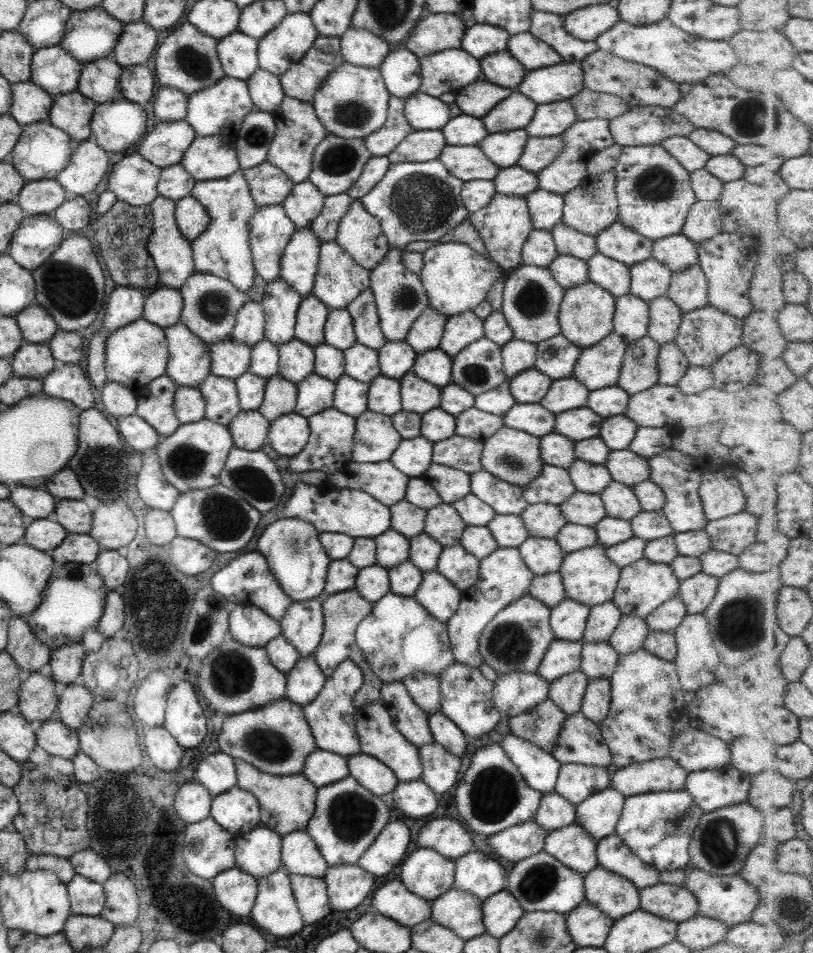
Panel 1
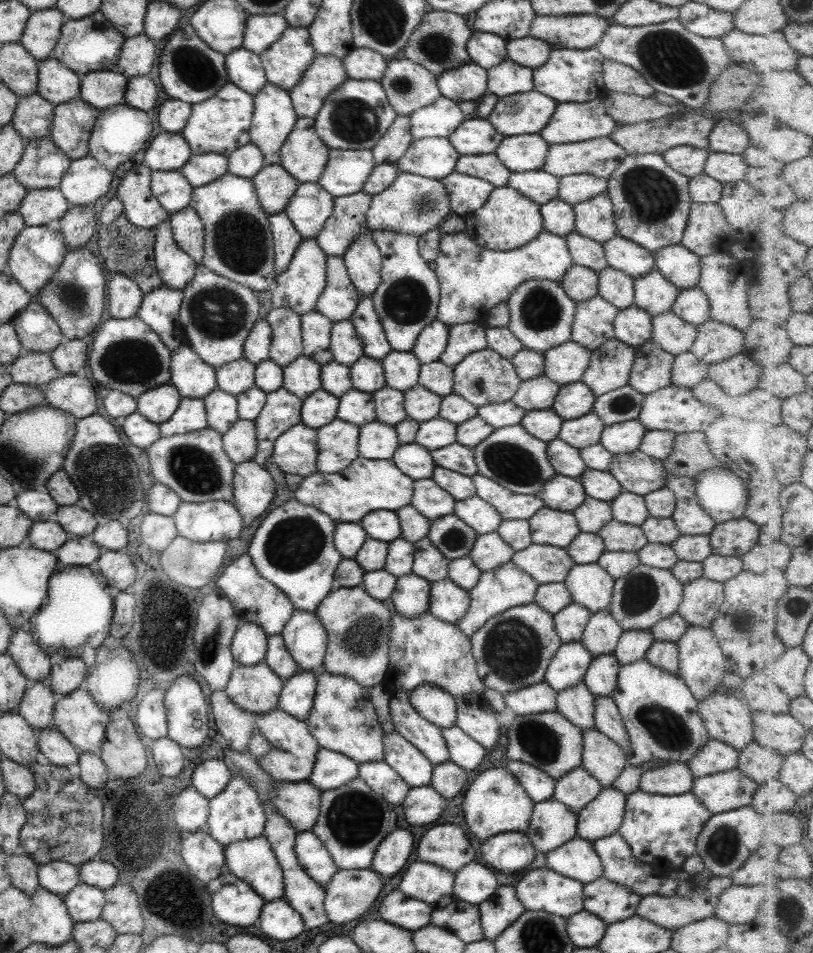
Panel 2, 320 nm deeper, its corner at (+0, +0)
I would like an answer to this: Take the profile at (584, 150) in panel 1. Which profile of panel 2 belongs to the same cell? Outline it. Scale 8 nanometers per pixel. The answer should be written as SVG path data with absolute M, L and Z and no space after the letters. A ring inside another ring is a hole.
M577 174L560 178L556 198L573 206L603 193L606 193L605 179L587 174Z

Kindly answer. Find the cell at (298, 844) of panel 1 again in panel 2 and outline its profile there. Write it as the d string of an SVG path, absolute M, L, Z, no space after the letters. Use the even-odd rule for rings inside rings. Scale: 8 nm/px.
M311 831L296 833L293 848L299 866L319 886L324 887L338 871L323 843Z

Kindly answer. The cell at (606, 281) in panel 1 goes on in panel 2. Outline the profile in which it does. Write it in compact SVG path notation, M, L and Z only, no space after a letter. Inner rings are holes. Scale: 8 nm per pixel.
M609 266L600 270L597 276L597 295L603 301L610 303L617 310L623 310L633 305L634 279Z

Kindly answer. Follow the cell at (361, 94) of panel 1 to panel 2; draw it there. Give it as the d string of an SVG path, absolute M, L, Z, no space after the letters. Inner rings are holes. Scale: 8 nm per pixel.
M348 78L323 101L314 118L314 131L328 149L371 150L395 117L378 81Z

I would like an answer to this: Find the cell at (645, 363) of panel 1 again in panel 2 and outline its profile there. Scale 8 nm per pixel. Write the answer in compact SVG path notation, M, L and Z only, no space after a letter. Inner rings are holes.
M649 340L634 348L635 356L628 385L646 395L672 384L671 369L674 356Z

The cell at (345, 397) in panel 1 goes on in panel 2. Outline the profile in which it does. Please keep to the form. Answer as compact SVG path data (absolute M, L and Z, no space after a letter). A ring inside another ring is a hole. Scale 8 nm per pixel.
M351 388L338 398L336 418L358 427L376 420L372 393Z

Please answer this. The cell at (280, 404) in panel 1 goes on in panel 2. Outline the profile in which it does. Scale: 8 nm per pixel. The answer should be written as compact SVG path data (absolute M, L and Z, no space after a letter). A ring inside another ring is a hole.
M283 387L266 393L266 401L253 420L256 433L256 453L252 461L264 466L272 456L273 443L291 426L300 423L302 400Z

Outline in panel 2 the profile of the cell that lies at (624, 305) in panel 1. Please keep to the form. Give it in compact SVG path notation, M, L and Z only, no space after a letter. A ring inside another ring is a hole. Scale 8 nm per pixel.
M634 305L618 310L613 321L614 337L630 347L641 346L651 338L651 319Z

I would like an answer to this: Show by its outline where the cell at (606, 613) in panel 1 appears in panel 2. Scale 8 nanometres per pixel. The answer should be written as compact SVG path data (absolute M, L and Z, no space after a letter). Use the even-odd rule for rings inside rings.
M607 609L601 610L591 613L579 642L592 657L612 654L622 631Z

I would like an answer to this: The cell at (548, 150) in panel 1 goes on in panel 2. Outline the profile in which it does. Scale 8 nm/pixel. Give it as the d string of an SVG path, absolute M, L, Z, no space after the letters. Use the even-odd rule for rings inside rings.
M609 137L551 144L541 170L557 178L587 174L607 180L625 156L625 151Z

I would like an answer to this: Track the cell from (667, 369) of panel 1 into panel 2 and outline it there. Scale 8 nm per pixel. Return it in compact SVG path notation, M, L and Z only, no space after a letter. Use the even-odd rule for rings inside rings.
M689 351L674 356L671 382L675 386L691 389L706 378L709 365L695 358Z

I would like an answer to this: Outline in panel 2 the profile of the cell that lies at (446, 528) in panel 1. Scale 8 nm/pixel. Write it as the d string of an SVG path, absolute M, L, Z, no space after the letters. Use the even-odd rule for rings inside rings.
M446 514L429 522L426 537L445 558L451 560L468 556L477 534L454 514Z

